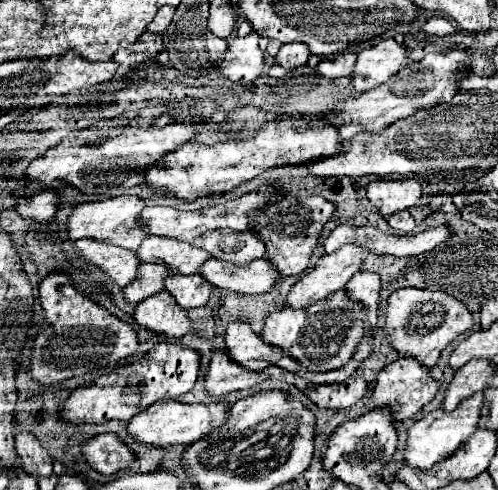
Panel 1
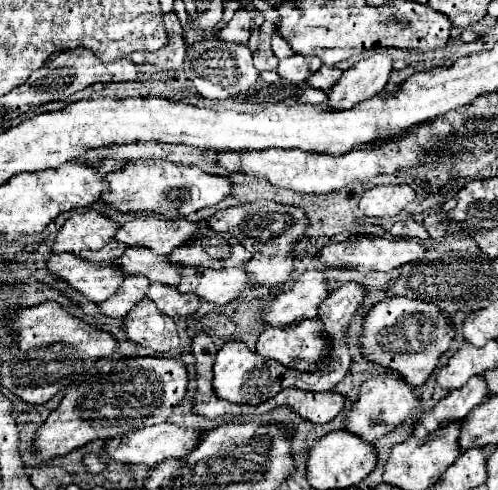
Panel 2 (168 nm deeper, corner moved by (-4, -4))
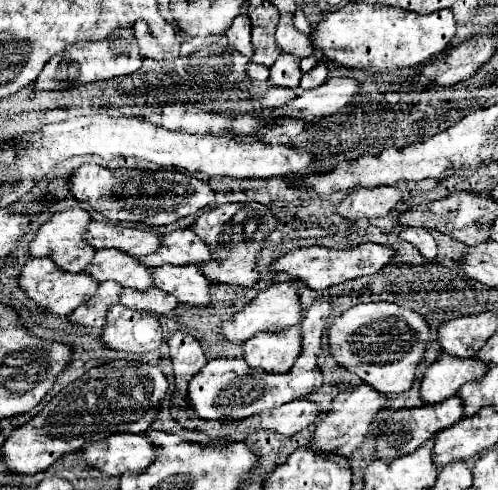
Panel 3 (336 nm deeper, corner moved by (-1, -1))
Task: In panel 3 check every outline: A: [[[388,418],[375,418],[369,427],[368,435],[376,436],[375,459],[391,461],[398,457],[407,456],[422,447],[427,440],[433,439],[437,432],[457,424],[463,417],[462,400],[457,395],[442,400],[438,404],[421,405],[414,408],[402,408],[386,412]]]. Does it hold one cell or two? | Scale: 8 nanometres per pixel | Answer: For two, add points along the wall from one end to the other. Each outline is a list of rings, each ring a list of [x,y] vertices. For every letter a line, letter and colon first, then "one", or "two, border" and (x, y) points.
A: one

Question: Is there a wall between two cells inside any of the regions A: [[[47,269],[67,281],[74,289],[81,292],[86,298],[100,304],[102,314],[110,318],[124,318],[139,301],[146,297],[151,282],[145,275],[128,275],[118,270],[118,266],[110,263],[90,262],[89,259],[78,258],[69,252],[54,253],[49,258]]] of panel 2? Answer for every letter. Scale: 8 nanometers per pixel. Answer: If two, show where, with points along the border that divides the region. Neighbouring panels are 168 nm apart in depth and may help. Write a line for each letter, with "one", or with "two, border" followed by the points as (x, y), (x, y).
A: two, border (126, 276), (117, 291), (100, 304)

